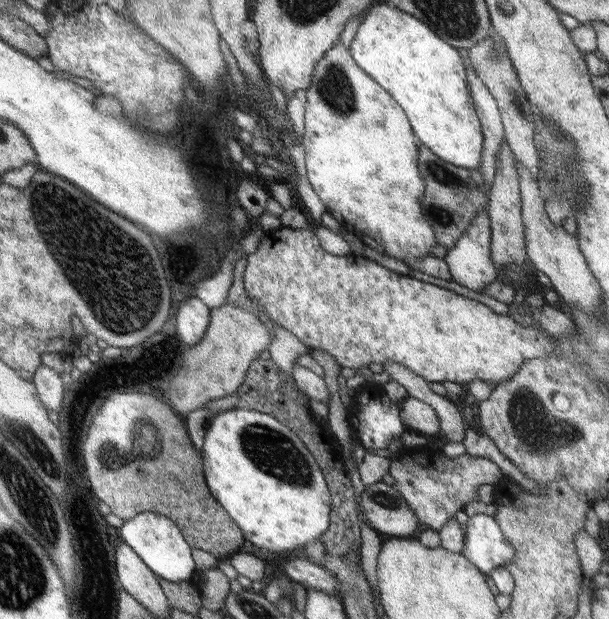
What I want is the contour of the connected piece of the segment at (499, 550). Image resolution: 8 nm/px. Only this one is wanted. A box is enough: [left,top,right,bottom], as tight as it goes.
[461,513,515,576]

